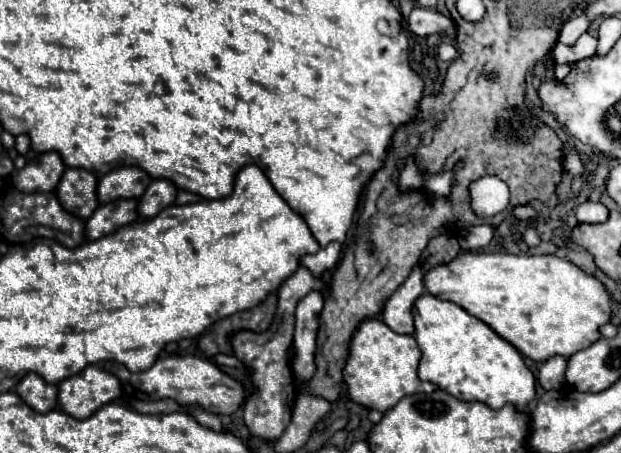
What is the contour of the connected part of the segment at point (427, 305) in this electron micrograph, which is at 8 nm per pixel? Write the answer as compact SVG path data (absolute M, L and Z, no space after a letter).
M424 294L414 304L414 324L414 338L422 350L418 366L420 380L436 384L458 400L476 400L490 408L514 404L518 412L524 412L534 400L536 380L526 368L520 352L458 304L442 302L432 294Z

